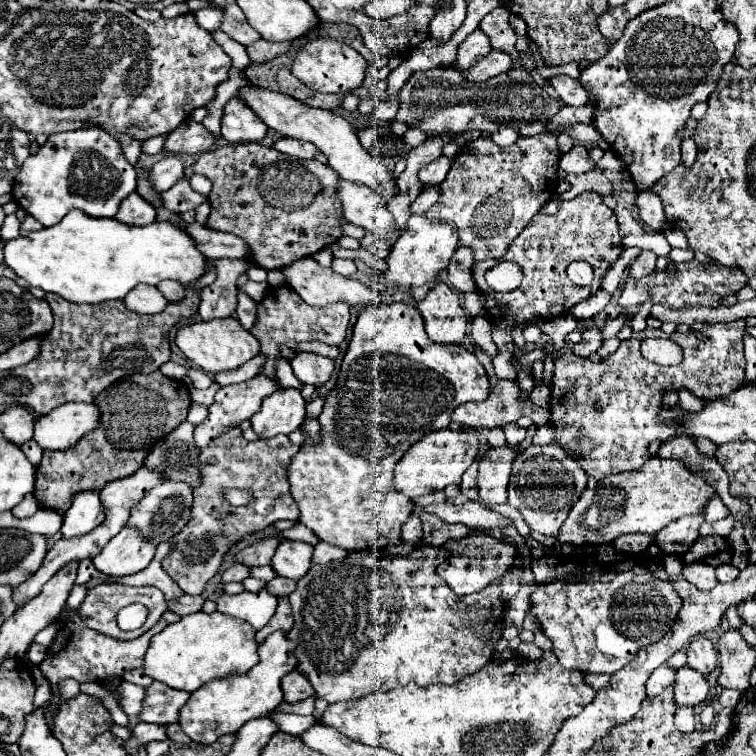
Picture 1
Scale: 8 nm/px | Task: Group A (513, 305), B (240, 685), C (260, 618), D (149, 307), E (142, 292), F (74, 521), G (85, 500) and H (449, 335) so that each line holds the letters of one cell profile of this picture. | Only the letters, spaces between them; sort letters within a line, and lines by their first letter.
A
B
C
D E
F G
H

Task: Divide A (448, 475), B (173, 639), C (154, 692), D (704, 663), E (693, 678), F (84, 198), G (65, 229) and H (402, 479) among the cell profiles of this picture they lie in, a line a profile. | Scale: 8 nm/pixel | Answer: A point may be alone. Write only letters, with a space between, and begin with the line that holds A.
A H
B
C
D
E
F
G

